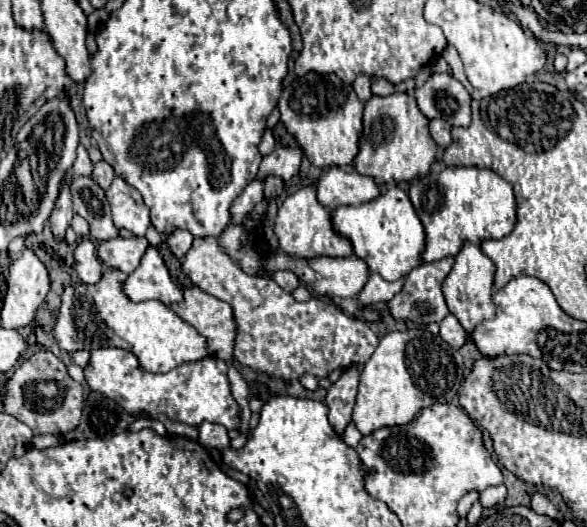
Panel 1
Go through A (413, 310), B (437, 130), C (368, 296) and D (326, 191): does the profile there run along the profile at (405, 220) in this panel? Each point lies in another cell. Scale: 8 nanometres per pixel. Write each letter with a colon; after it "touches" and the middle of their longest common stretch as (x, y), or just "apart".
A: touches (413, 268)
B: apart
C: touches (384, 278)
D: touches (362, 203)

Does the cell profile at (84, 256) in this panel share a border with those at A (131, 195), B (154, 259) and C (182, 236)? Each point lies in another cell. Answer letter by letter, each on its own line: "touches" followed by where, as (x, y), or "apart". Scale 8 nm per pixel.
A: apart
B: apart
C: apart

